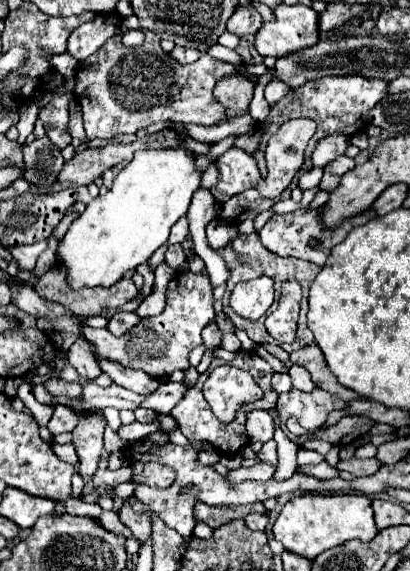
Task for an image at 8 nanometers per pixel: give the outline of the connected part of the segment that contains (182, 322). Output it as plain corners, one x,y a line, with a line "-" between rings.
206,269
200,273
176,273
166,289
166,307
160,315
140,319
140,323
132,329
132,333
126,333
122,337
114,337
108,329
94,329
84,327
82,333
92,341
98,349
98,353
110,361
118,361
132,369
142,369
150,373
150,377
164,377
172,371
180,369
186,371
190,367
188,353
202,343
200,331
210,325
216,317
214,313
214,297
212,297
212,285
208,279

